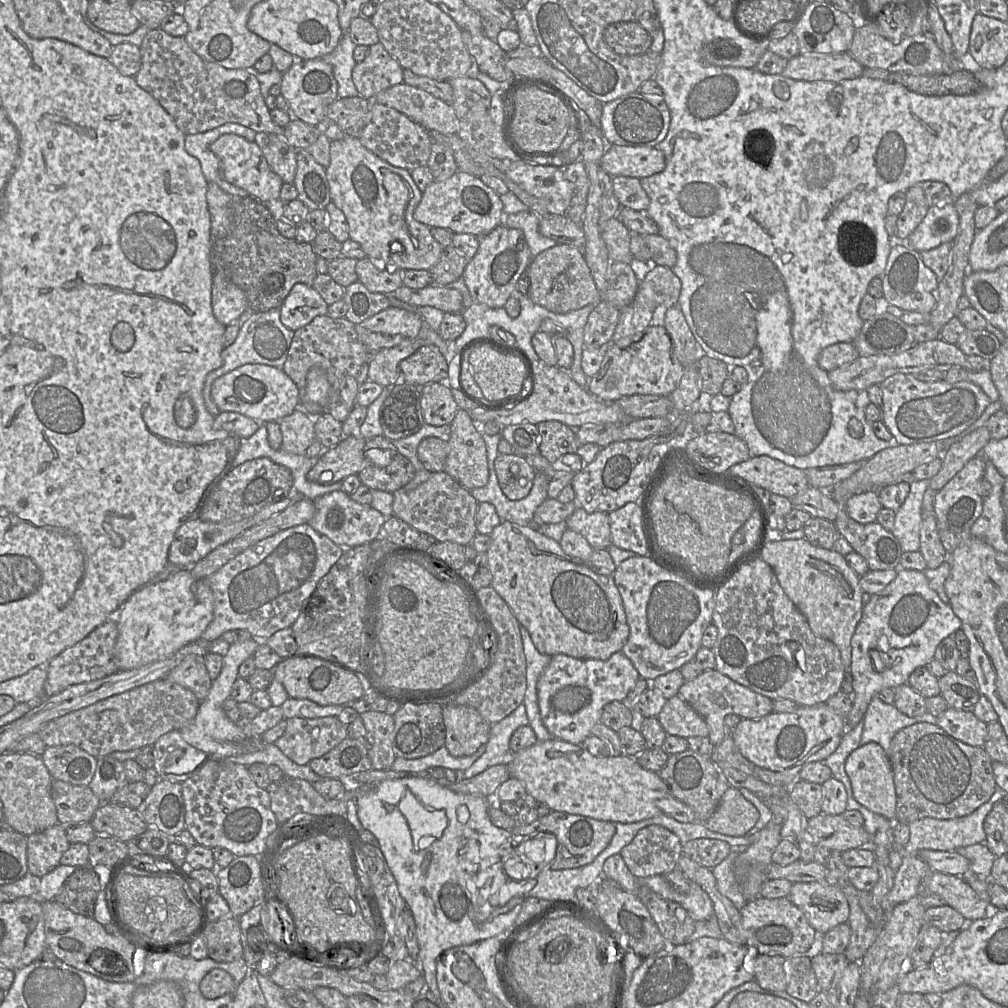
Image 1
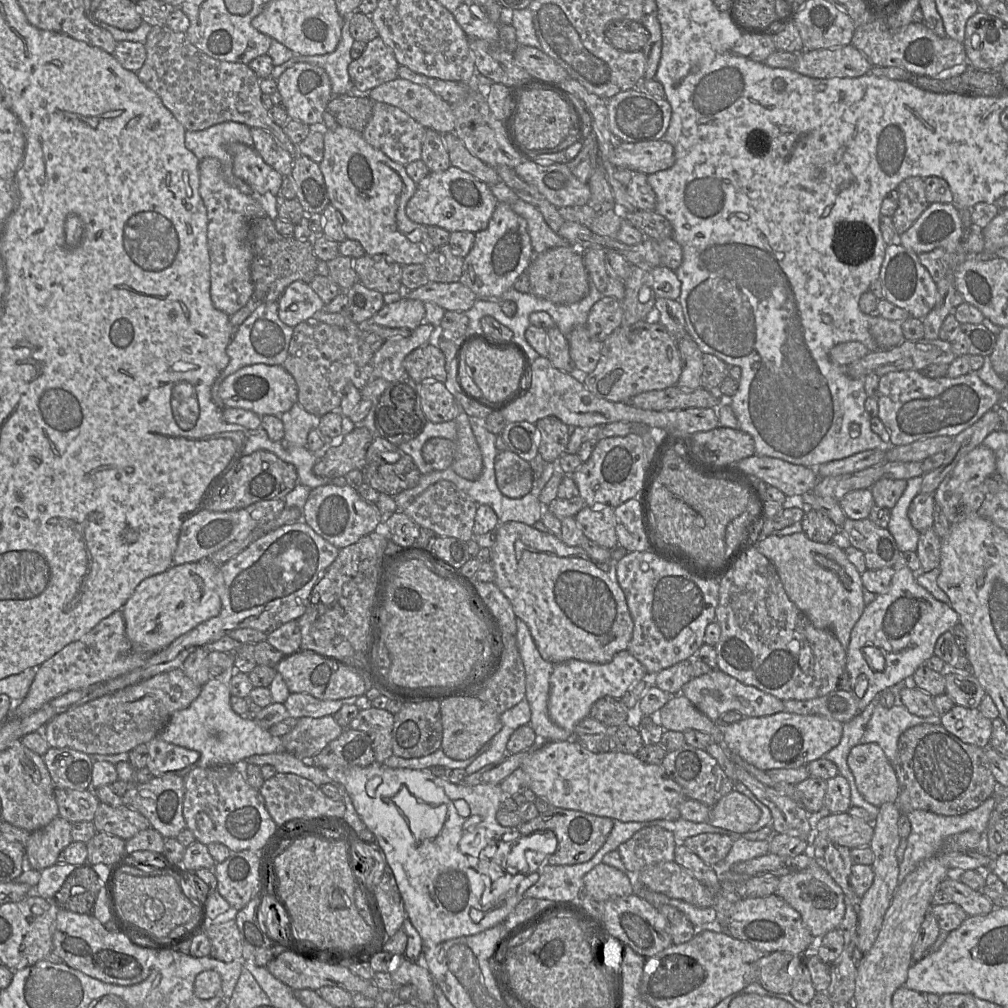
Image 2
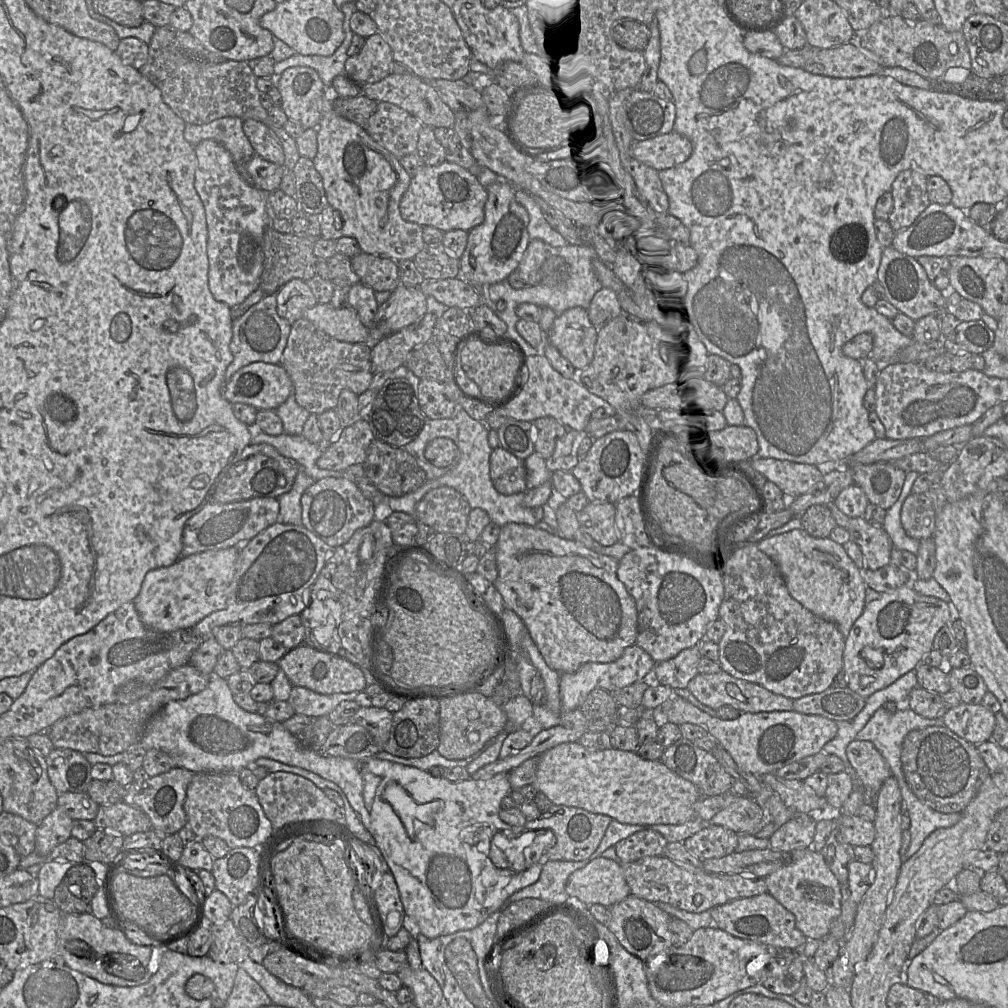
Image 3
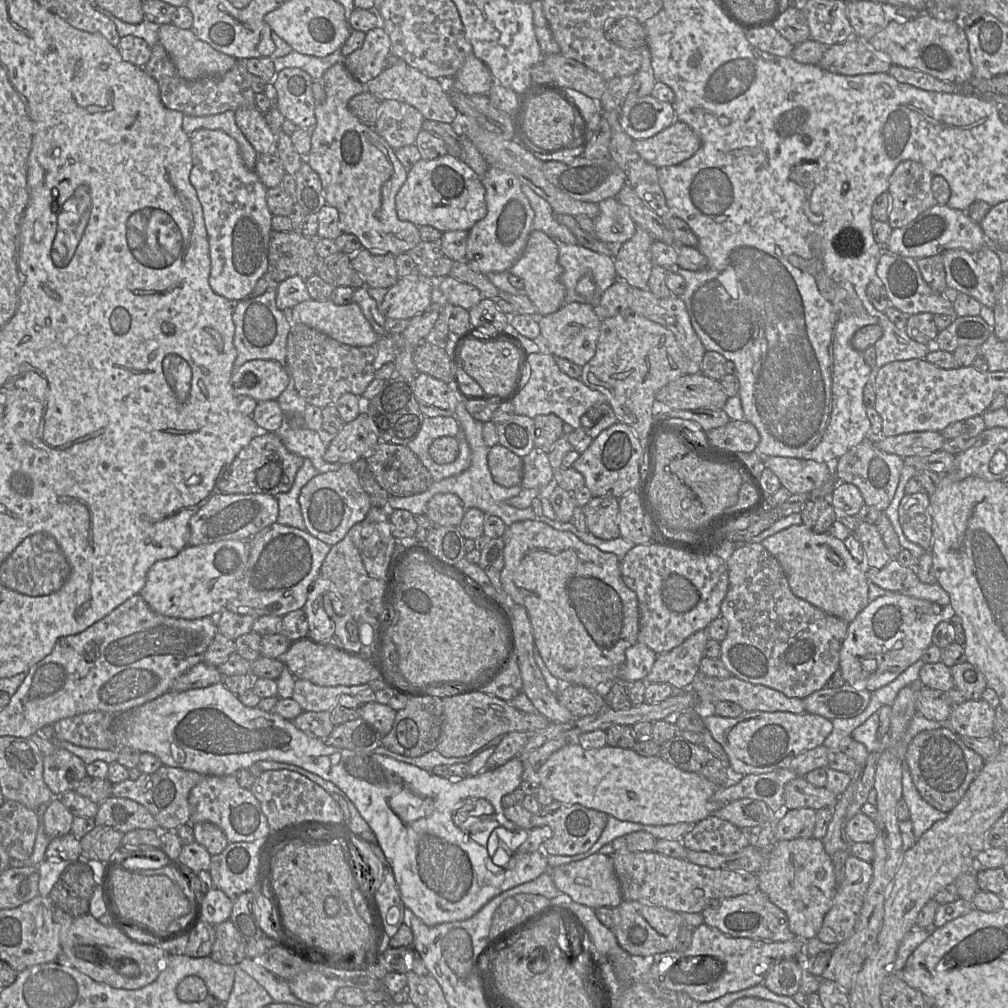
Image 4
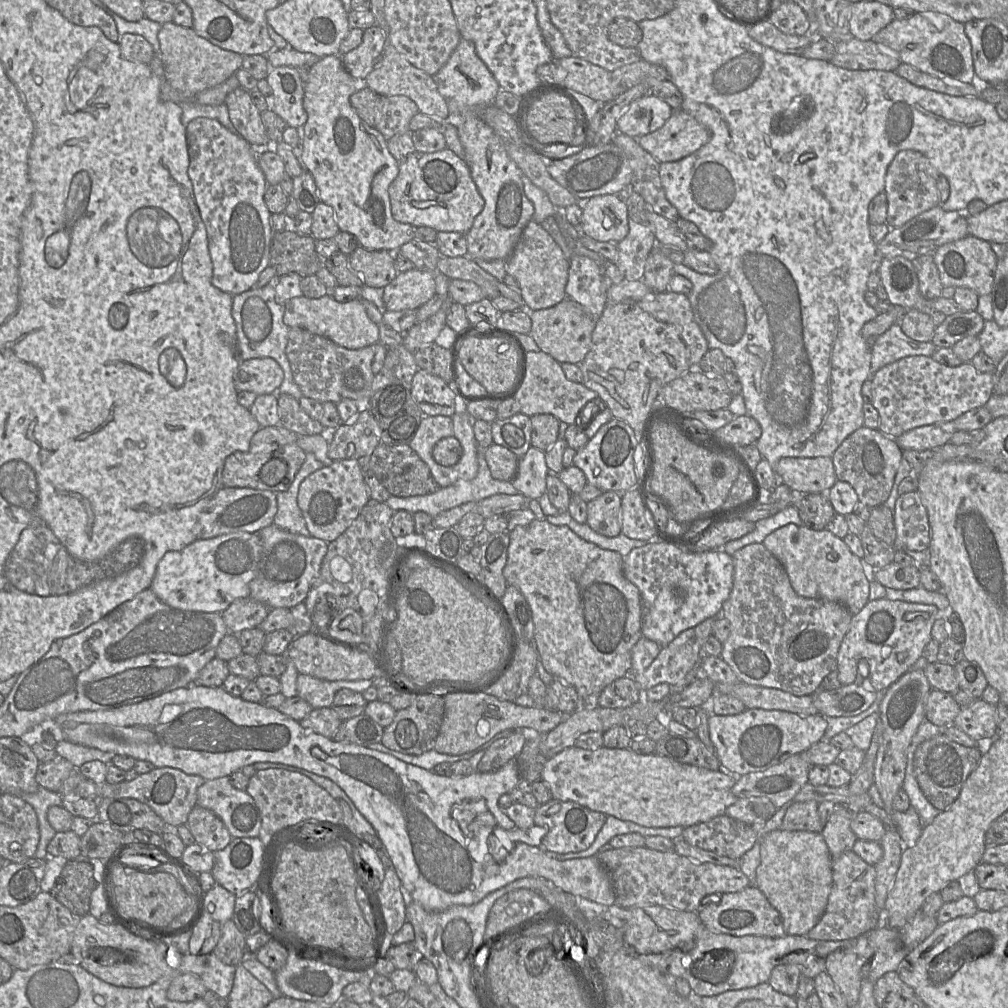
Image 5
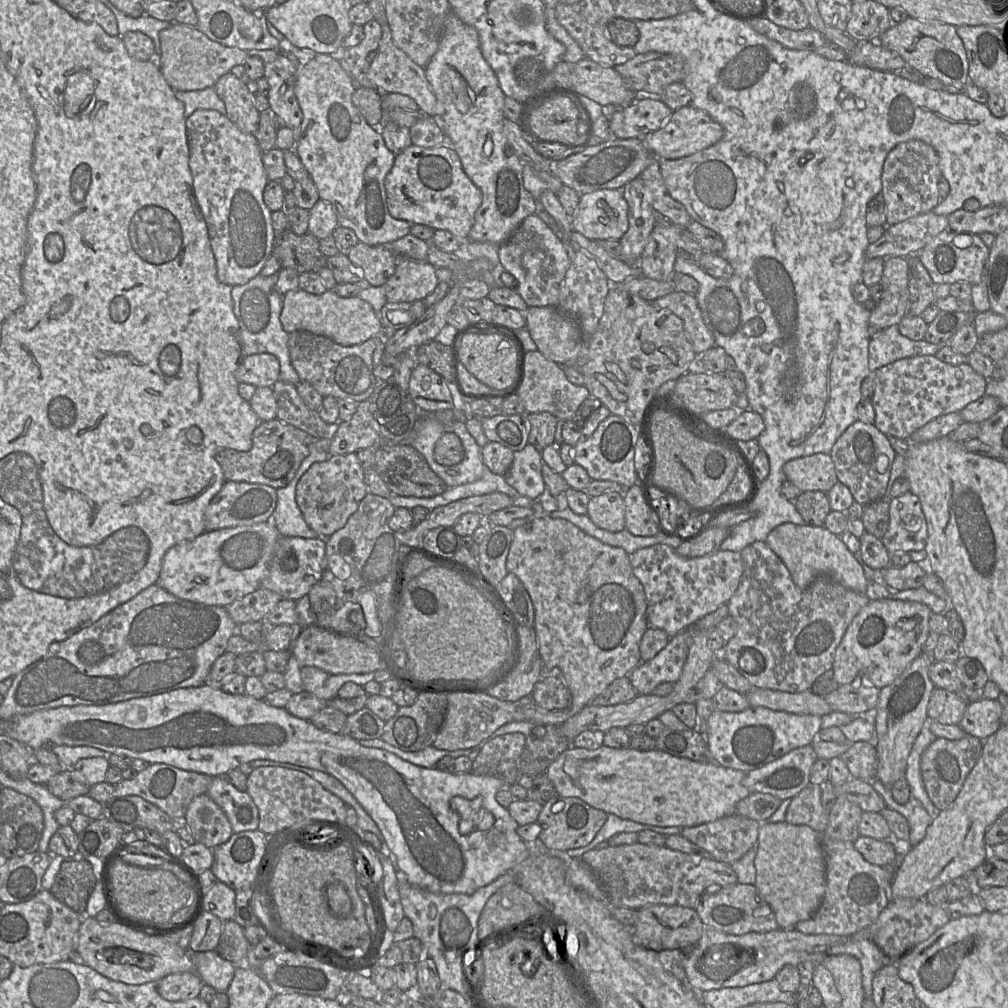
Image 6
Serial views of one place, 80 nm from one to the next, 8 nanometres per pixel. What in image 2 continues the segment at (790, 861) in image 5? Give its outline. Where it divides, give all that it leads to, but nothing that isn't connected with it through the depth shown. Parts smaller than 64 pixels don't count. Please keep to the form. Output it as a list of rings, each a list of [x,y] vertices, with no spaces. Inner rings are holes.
[[[814,857],[804,870],[780,876],[775,894],[801,915],[804,924],[816,939],[837,929],[845,915],[846,904],[842,889]]]

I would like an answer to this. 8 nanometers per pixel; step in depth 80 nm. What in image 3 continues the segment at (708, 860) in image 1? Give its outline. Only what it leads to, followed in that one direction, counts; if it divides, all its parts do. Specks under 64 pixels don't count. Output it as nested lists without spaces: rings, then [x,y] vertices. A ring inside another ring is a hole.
[[[711,824],[687,838],[685,847],[698,859],[720,858],[735,852],[739,835],[720,825]]]

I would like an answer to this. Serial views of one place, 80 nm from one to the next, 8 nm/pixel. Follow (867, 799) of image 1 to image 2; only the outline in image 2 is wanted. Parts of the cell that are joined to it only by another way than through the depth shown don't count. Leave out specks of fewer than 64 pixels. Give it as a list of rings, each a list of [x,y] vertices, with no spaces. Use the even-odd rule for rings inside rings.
[[[878,744],[854,746],[847,763],[859,793],[868,803],[880,807],[884,803],[897,802],[899,782],[896,772]]]

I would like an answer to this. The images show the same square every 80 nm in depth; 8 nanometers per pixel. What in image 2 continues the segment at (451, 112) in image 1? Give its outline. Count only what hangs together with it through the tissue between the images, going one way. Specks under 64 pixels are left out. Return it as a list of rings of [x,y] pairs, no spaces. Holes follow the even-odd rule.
[[[397,77],[368,92],[373,102],[383,102],[400,108],[426,129],[443,135],[454,132],[452,106],[429,88]]]

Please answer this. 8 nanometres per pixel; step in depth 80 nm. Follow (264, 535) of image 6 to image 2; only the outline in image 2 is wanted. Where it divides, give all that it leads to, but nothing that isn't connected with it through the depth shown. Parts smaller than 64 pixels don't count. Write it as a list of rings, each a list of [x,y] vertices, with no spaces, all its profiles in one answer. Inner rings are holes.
[[[206,558],[172,565],[165,572],[145,578],[121,609],[126,636],[133,649],[142,654],[155,654],[200,623],[217,616],[222,607],[216,584],[218,569]]]

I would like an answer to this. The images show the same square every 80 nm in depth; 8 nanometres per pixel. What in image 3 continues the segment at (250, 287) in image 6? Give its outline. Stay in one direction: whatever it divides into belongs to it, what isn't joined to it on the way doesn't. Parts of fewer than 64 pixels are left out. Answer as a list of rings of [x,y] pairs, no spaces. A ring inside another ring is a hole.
[[[265,295],[263,299],[253,305],[243,315],[234,318],[232,326],[230,350],[233,360],[225,372],[226,383],[240,368],[253,362],[281,364],[292,323],[278,315],[277,295]]]

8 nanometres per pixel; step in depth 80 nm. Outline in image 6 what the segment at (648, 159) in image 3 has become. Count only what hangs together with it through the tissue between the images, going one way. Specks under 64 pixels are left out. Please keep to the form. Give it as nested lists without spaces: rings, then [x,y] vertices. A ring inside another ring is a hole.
[[[689,104],[672,111],[666,123],[660,129],[647,133],[642,137],[642,141],[658,159],[678,159],[715,144],[723,134],[724,129],[720,123],[707,112]]]

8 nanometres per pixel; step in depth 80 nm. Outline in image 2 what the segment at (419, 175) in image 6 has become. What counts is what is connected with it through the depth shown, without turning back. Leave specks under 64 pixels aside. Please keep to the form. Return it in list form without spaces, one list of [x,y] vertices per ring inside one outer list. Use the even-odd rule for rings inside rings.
[[[450,166],[441,172],[430,172],[416,185],[413,196],[406,204],[410,220],[425,226],[437,226],[448,232],[485,230],[498,201],[489,186],[473,175]]]

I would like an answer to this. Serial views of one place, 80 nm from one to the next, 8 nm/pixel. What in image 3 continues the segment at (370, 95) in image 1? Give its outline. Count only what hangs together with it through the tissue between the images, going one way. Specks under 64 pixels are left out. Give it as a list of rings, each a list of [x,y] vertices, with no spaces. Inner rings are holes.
[[[377,32],[365,38],[358,54],[347,58],[345,74],[357,85],[365,86],[393,73],[393,63],[391,47]]]

